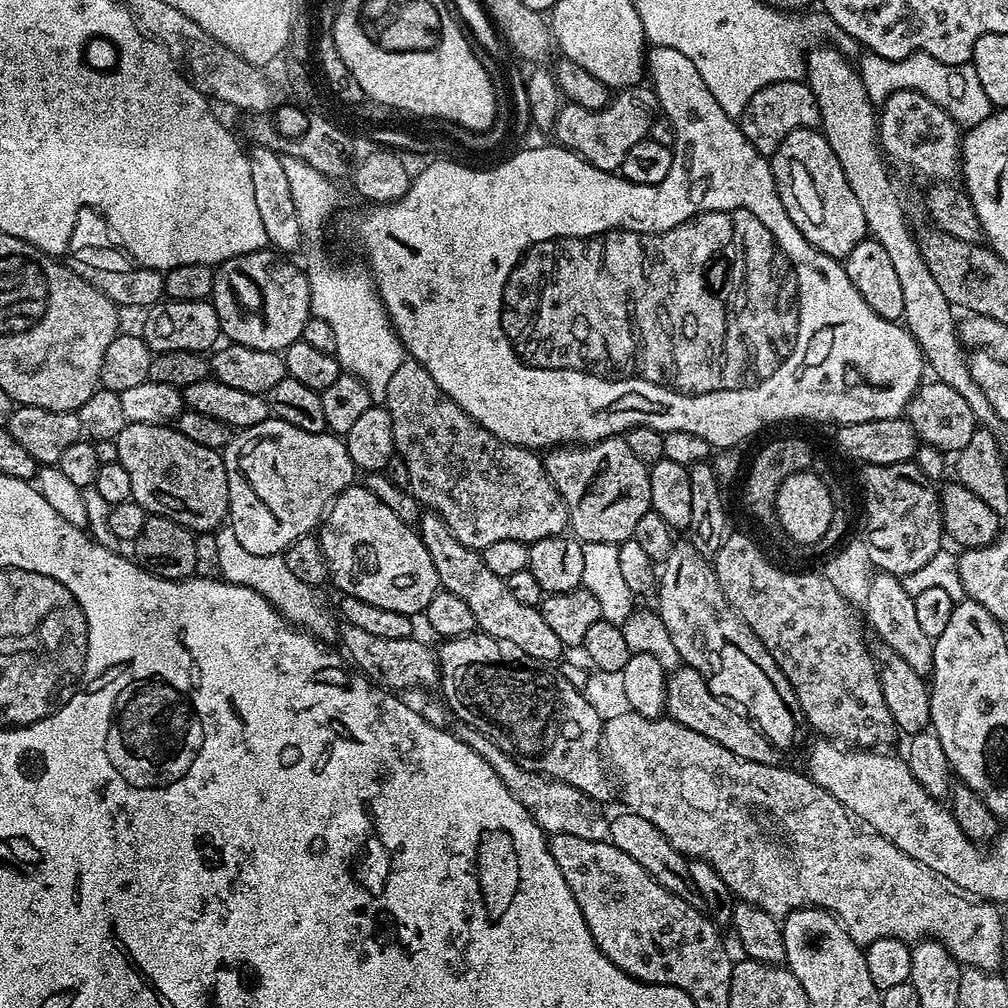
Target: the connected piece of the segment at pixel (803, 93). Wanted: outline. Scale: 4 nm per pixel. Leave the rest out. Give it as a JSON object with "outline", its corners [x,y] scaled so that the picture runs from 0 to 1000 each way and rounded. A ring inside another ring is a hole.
{"outline":[[[797,78],[777,79],[761,83],[759,87],[752,89],[736,109],[732,117],[736,133],[740,133],[742,140],[756,152],[765,156],[772,149],[772,145],[784,133],[793,127],[813,128],[813,110],[812,101],[804,89],[804,85]]]}

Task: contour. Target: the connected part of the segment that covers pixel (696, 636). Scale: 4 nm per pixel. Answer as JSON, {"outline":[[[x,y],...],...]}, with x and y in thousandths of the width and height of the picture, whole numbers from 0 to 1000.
{"outline":[[[681,534],[672,535],[665,546],[665,550],[657,558],[653,571],[653,600],[651,606],[664,626],[665,635],[675,651],[676,658],[699,671],[707,665],[710,655],[710,644],[720,639],[725,640],[726,646],[741,648],[758,664],[759,670],[765,672],[771,688],[775,688],[775,695],[784,702],[792,704],[794,697],[784,675],[777,669],[776,663],[769,657],[767,650],[760,645],[756,635],[752,633],[742,619],[724,601],[719,587],[714,583],[710,573],[709,563],[684,539]]]}

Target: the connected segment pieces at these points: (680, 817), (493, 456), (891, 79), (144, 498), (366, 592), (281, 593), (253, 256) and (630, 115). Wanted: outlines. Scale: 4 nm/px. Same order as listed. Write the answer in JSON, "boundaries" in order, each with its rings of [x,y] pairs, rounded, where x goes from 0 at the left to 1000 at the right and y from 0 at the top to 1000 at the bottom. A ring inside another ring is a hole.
{"boundaries":[[[[628,704],[598,715],[595,728],[595,748],[598,751],[598,757],[605,763],[610,777],[611,774],[615,777],[615,790],[619,793],[618,801],[624,806],[641,812],[641,815],[649,815],[649,819],[653,819],[653,823],[661,829],[665,839],[669,839],[669,843],[673,843],[687,853],[699,853],[708,863],[712,863],[712,867],[718,872],[720,879],[731,894],[752,899],[760,903],[760,907],[771,911],[783,909],[790,901],[815,901],[819,905],[824,905],[829,910],[829,914],[843,927],[847,936],[854,938],[860,938],[863,935],[871,935],[871,931],[889,931],[902,935],[924,931],[937,937],[941,946],[953,958],[988,964],[991,956],[995,954],[996,913],[992,910],[993,902],[989,898],[982,893],[965,891],[951,883],[946,883],[940,874],[928,869],[922,861],[915,860],[910,853],[903,851],[895,843],[891,843],[887,835],[883,835],[878,829],[872,829],[869,825],[851,819],[845,807],[833,799],[831,792],[815,784],[815,780],[808,777],[797,765],[789,766],[786,762],[774,762],[773,757],[740,756],[740,752],[732,752],[732,748],[724,748],[720,740],[712,740],[712,736],[704,736],[704,732],[692,728],[692,724],[681,724],[681,720],[668,714],[647,713]]],[[[402,355],[388,373],[379,401],[387,411],[392,451],[402,456],[406,466],[405,487],[424,507],[437,511],[438,518],[446,522],[446,530],[450,530],[458,542],[478,546],[501,534],[525,541],[538,534],[561,531],[564,523],[562,498],[545,474],[539,455],[529,445],[504,440],[470,419],[470,415],[466,415],[450,395],[442,392],[431,375],[427,375],[423,363]]],[[[858,51],[856,55],[851,60],[851,70],[855,85],[859,85],[859,93],[866,101],[876,101],[883,93],[895,89],[910,91],[935,105],[935,109],[938,109],[938,113],[942,113],[942,117],[946,117],[946,121],[956,129],[965,127],[986,110],[982,97],[978,97],[978,89],[974,89],[974,81],[970,81],[968,67],[962,62],[939,63],[931,62],[931,58],[918,52],[906,52],[894,60],[880,60],[863,51]]],[[[126,421],[115,433],[117,459],[129,474],[131,495],[152,512],[164,512],[191,530],[209,529],[223,519],[226,511],[226,479],[221,451],[215,445],[196,442],[174,424],[162,421]]],[[[350,482],[336,489],[325,501],[321,515],[315,524],[315,535],[319,542],[321,557],[325,560],[324,574],[341,591],[359,593],[367,601],[379,601],[379,605],[391,605],[395,609],[416,612],[427,593],[438,586],[437,574],[427,558],[427,550],[417,537],[417,529],[410,521],[399,518],[383,498],[379,498],[367,486],[360,482]]],[[[222,522],[213,529],[216,542],[216,558],[221,574],[227,579],[239,579],[264,593],[275,605],[282,608],[287,616],[301,621],[303,624],[313,624],[316,617],[317,595],[313,592],[314,584],[309,579],[300,577],[284,562],[281,551],[265,552],[264,550],[248,550],[236,534],[232,534],[232,526],[228,522]]],[[[259,248],[228,256],[217,263],[213,267],[208,301],[216,312],[219,330],[229,340],[281,350],[298,336],[310,305],[305,269],[273,252],[278,253]]],[[[635,85],[614,88],[604,103],[592,111],[580,111],[577,105],[561,102],[552,118],[551,142],[557,147],[573,151],[577,158],[584,159],[593,169],[611,171],[622,151],[632,141],[644,138],[643,130],[653,114],[646,102],[639,103],[637,88]]]]}

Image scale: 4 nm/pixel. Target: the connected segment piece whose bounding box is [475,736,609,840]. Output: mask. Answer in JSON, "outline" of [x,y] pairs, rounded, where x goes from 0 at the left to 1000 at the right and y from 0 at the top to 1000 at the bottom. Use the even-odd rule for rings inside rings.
{"outline":[[[481,730],[476,736],[472,736],[471,744],[478,748],[478,752],[482,752],[482,756],[486,756],[490,768],[498,772],[502,784],[506,784],[506,788],[510,788],[510,792],[514,792],[514,796],[522,800],[522,804],[540,826],[569,827],[569,831],[582,833],[603,833],[604,811],[598,810],[594,802],[596,799],[577,784],[538,767],[528,766]]]}

